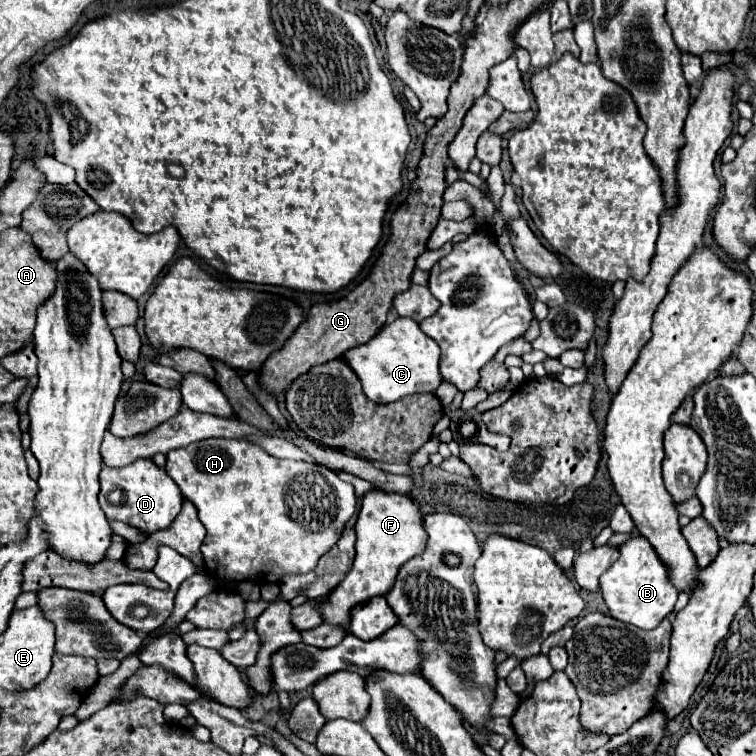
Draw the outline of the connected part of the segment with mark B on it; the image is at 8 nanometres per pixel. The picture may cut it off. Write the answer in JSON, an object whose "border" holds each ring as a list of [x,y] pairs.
{"border":[[[636,535],[620,545],[620,557],[600,577],[600,591],[614,619],[636,625],[640,629],[654,629],[660,621],[674,611],[678,589],[670,581],[670,569],[664,567],[658,553],[646,537]]]}

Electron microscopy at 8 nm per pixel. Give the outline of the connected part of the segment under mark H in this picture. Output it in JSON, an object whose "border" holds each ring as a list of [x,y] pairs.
{"border":[[[202,439],[188,447],[172,449],[168,453],[166,473],[198,509],[198,517],[208,531],[202,545],[204,565],[208,575],[222,581],[254,581],[266,585],[280,583],[288,573],[310,573],[316,569],[318,559],[340,539],[346,521],[356,511],[356,493],[352,485],[340,481],[332,469],[272,457],[250,441]]]}

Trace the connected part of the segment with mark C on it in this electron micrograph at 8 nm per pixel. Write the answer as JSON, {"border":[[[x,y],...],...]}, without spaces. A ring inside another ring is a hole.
{"border":[[[406,317],[386,323],[368,343],[348,349],[342,357],[360,377],[366,397],[376,403],[394,403],[408,395],[434,393],[442,383],[440,347],[420,331],[416,321]]]}

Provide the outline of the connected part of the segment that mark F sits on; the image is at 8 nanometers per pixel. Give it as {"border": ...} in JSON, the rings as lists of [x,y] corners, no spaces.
{"border":[[[372,489],[362,497],[362,507],[356,519],[356,559],[352,571],[344,581],[330,591],[324,605],[324,621],[332,625],[344,625],[348,631],[350,609],[364,603],[376,595],[386,595],[396,579],[398,569],[412,557],[424,551],[428,543],[428,533],[424,533],[422,511],[408,497],[400,493],[384,493],[382,489]]]}

